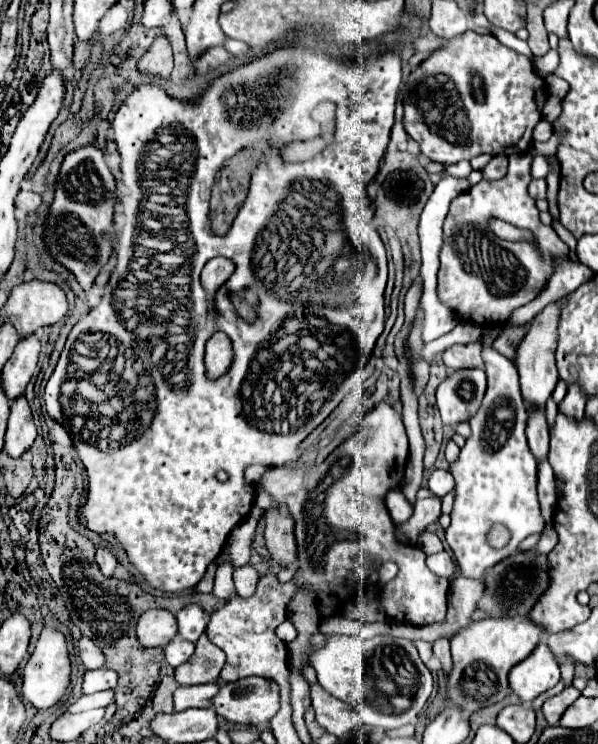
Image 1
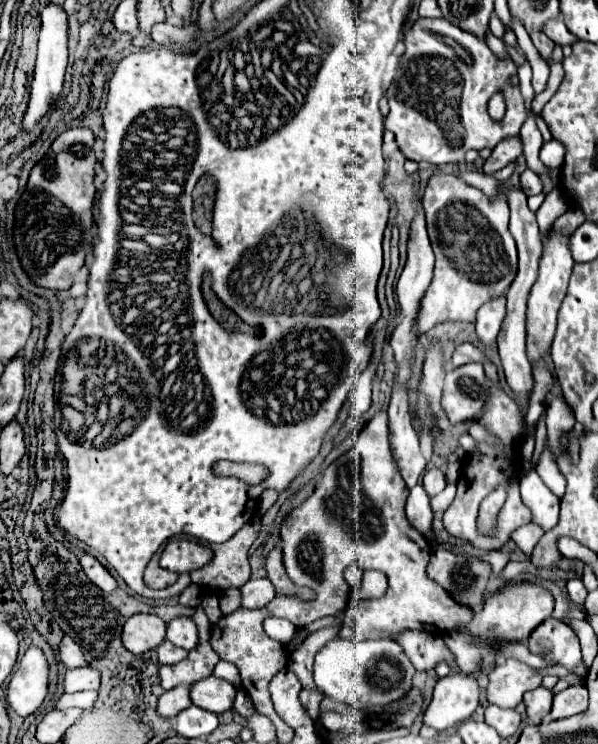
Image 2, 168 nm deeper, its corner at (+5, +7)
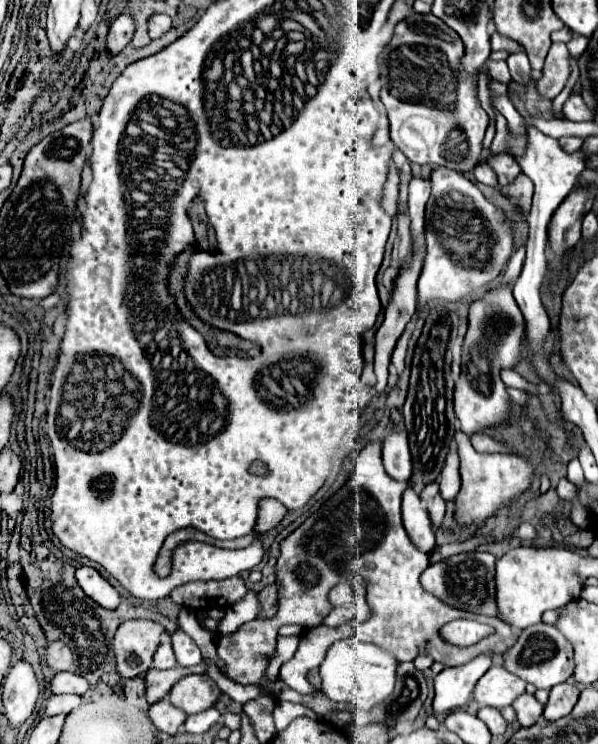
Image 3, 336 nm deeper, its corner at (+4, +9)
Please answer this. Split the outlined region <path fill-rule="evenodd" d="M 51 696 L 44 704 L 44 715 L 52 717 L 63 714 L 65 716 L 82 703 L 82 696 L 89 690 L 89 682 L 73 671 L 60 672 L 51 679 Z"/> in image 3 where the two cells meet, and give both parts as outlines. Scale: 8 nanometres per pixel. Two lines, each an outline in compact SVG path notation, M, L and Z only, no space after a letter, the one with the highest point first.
M73 671L60 672L51 679L52 695L74 694L83 696L89 690L89 682Z
M74 694L51 695L45 702L44 715L46 717L59 714L67 716L68 713L71 713L81 705L82 696Z

